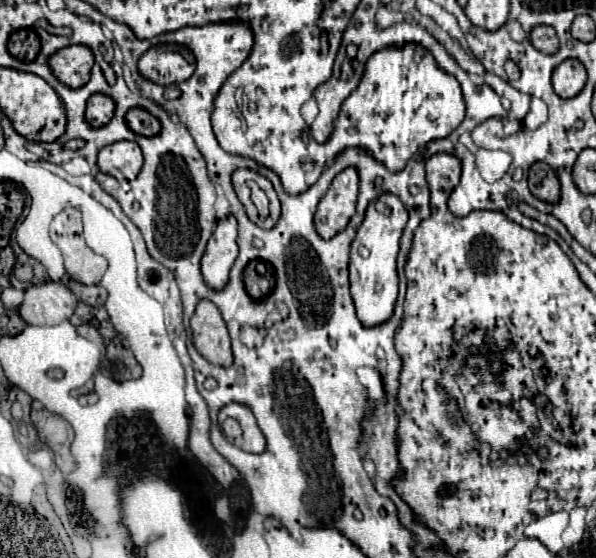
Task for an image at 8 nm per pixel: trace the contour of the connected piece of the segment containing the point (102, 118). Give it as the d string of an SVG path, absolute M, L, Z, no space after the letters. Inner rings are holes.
M92 94L88 98L88 106L86 106L86 120L90 126L100 128L104 124L108 124L114 116L114 100L106 94Z

